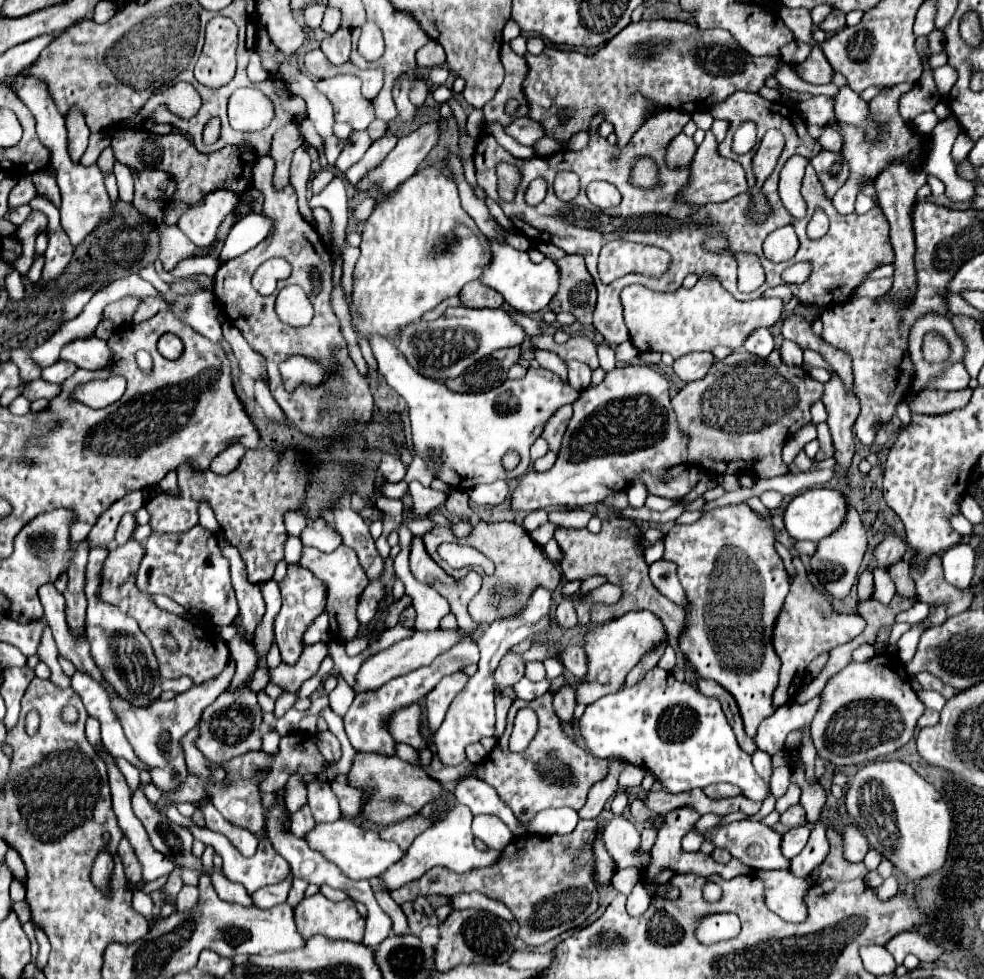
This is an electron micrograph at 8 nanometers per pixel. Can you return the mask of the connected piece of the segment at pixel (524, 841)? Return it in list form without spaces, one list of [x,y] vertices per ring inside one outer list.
[[[579,820],[577,828],[567,836],[515,836],[495,864],[463,874],[447,868],[431,868],[415,882],[393,890],[391,898],[397,904],[403,904],[407,900],[415,900],[415,896],[451,896],[475,890],[503,902],[511,910],[519,926],[517,936],[527,946],[541,946],[567,930],[583,926],[599,906],[599,886],[593,880],[595,862],[591,850],[597,828],[597,820]]]

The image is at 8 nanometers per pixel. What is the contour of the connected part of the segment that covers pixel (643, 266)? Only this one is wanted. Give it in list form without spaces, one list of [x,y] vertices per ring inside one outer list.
[[[613,240],[601,248],[599,276],[603,284],[611,284],[619,276],[639,272],[659,276],[667,270],[669,254],[657,246],[643,246],[627,240]]]

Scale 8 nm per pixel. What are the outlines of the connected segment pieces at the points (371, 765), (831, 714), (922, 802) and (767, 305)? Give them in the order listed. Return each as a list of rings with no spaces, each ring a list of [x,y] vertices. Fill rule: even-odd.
[[[357,752],[347,774],[351,786],[363,790],[363,818],[373,826],[391,826],[411,814],[417,814],[427,802],[441,798],[441,784],[423,768],[415,768],[401,758],[383,758],[379,754]],[[373,798],[373,800],[371,800]]]
[[[879,654],[863,664],[851,662],[849,666],[845,666],[843,670],[839,670],[835,676],[827,680],[819,698],[821,698],[821,704],[811,722],[811,738],[817,748],[817,754],[837,766],[863,764],[903,748],[913,738],[917,720],[925,710],[923,702],[919,702],[917,694],[913,692],[905,664],[897,654]]]
[[[883,760],[863,766],[851,780],[851,786],[845,792],[845,804],[851,820],[867,834],[869,844],[883,858],[891,860],[893,866],[909,880],[909,882],[921,882],[923,878],[939,872],[945,866],[949,840],[951,840],[951,812],[943,796],[927,782],[923,780],[909,764],[903,764],[899,760]]]
[[[699,278],[691,290],[679,288],[673,294],[661,294],[641,284],[631,284],[621,290],[620,298],[633,346],[639,352],[669,352],[673,358],[689,352],[709,352],[715,346],[737,350],[753,330],[771,328],[775,324],[775,314],[781,312],[779,298],[739,302],[711,278]]]

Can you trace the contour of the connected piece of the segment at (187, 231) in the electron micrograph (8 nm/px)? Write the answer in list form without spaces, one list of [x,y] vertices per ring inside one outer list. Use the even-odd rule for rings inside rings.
[[[215,190],[205,196],[201,206],[183,212],[177,226],[195,246],[209,246],[215,240],[223,218],[235,208],[235,202],[239,200],[229,190]]]

